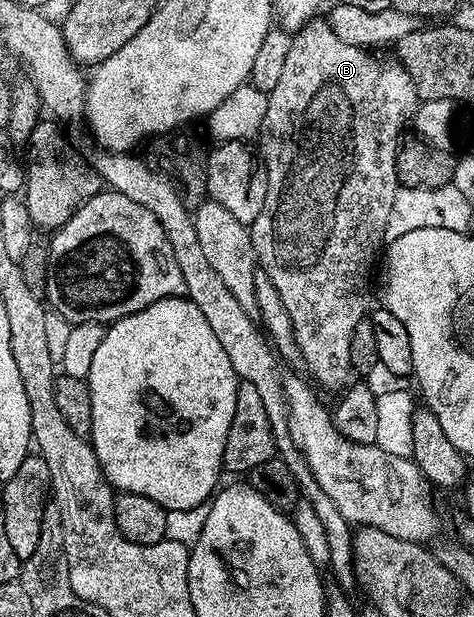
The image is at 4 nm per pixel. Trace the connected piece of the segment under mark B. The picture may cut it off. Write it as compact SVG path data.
M316 16L311 20L305 21L303 24L305 26L302 27L300 31L295 31L295 33L292 34L290 52L286 56L286 65L284 65L282 76L278 79L278 84L274 84L274 88L267 91L268 107L266 108L266 116L262 120L262 128L258 135L258 143L260 142L260 146L258 145L258 154L264 163L264 171L268 177L266 180L266 200L262 204L262 212L258 212L256 219L250 223L250 229L252 231L252 243L254 244L254 252L256 253L256 261L262 269L262 272L267 275L270 282L274 284L274 288L278 288L278 296L282 296L282 304L286 304L286 312L290 314L290 320L292 321L292 327L294 328L294 336L296 337L296 348L299 361L304 361L305 368L316 377L316 380L320 385L325 386L328 390L337 390L337 392L340 392L349 385L350 378L348 378L348 374L351 375L353 373L353 368L350 364L350 336L354 336L354 328L358 325L358 320L365 318L366 311L369 309L368 281L372 278L371 270L372 265L376 262L376 253L378 253L379 250L381 253L382 247L385 245L386 239L384 233L386 232L388 221L390 220L390 208L394 208L394 196L398 189L398 183L396 181L396 152L398 143L402 138L400 133L403 132L404 125L406 125L407 122L409 125L409 123L413 121L418 105L418 95L416 93L414 80L410 80L410 72L406 72L406 68L400 65L399 61L391 60L392 62L383 62L382 59L375 58L375 56L372 55L374 53L371 49L362 46L352 46L350 43L343 42L332 30L330 22L323 17Z

